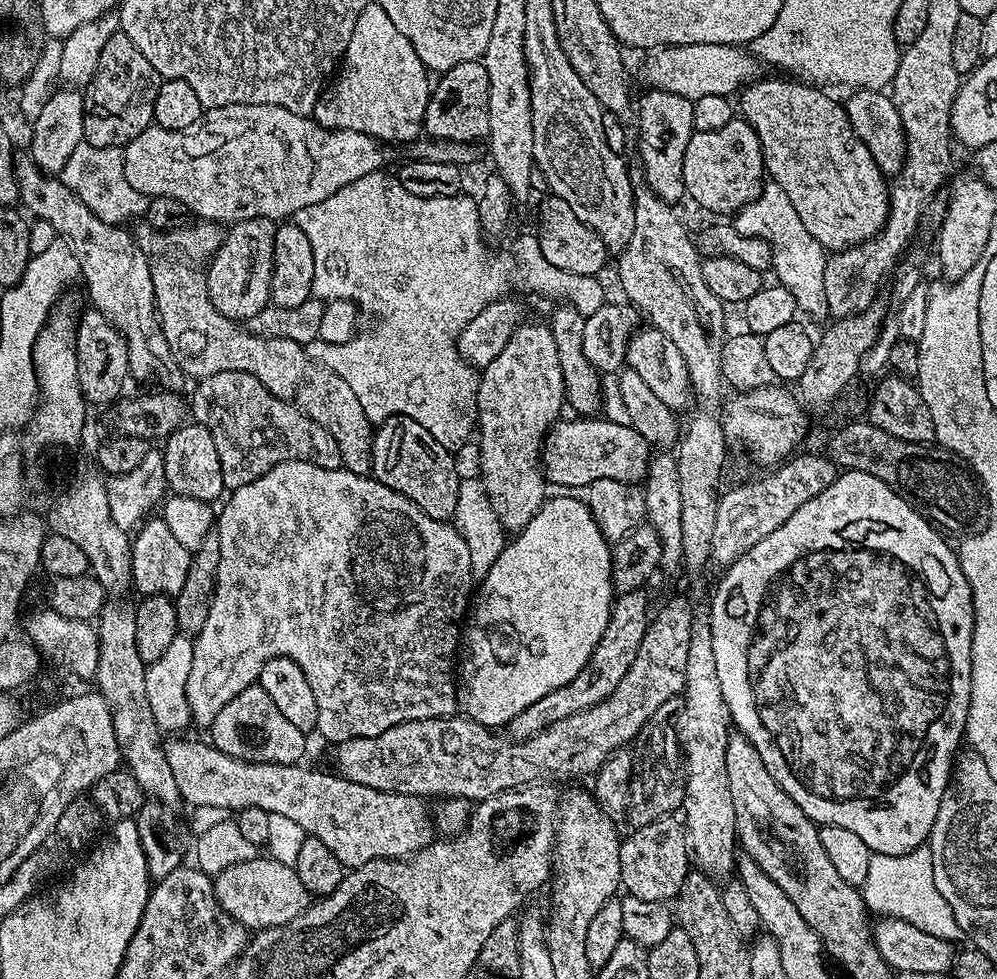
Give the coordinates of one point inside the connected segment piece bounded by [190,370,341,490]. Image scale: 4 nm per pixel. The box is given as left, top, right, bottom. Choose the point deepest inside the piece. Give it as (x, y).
(254, 430)

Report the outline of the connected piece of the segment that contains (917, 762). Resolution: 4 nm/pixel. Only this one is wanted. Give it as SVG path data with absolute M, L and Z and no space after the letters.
M844 470L822 494L810 498L806 506L798 506L774 534L734 561L721 575L724 577L712 596L708 621L714 638L714 663L718 666L722 698L726 698L731 723L754 742L754 750L762 754L762 762L766 762L766 770L770 770L774 782L794 798L812 821L818 826L829 824L854 830L874 854L901 856L927 841L934 818L938 818L938 806L952 774L960 740L962 744L966 736L972 693L970 618L974 614L974 602L970 582L966 582L966 574L962 574L960 557L943 538L937 525L921 509L907 504L893 485L865 472Z

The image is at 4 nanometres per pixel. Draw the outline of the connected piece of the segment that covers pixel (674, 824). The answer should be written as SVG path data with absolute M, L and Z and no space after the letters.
M652 820L620 842L623 891L646 902L668 902L682 890L690 871L690 845L681 821Z

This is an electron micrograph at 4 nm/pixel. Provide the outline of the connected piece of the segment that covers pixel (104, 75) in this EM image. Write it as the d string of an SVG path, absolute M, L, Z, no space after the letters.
M118 31L106 42L102 49L102 58L98 58L98 70L94 78L83 89L84 98L84 142L90 146L114 147L123 149L142 130L153 127L154 98L162 77L150 66L150 61Z

